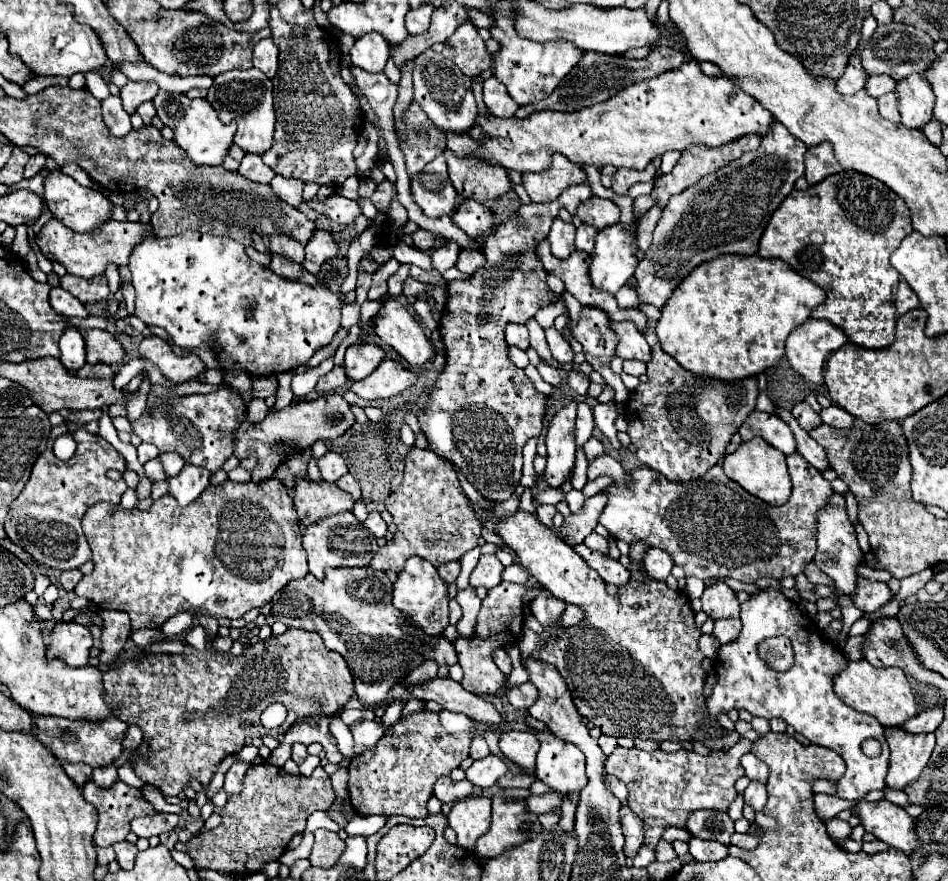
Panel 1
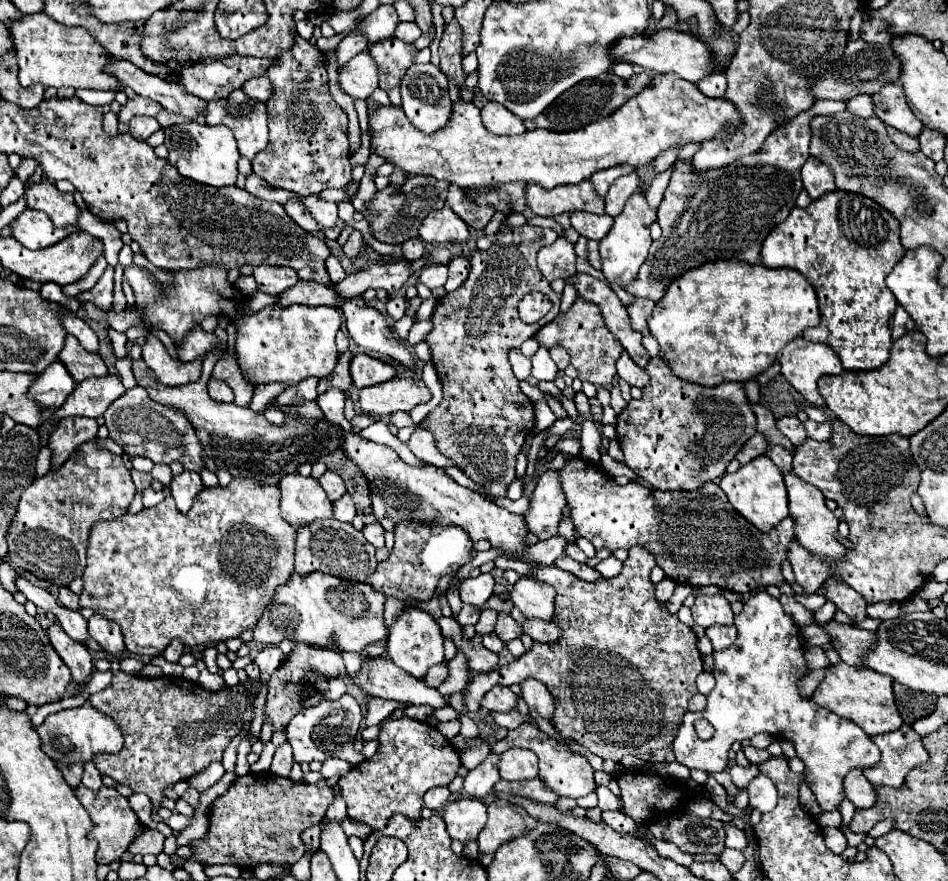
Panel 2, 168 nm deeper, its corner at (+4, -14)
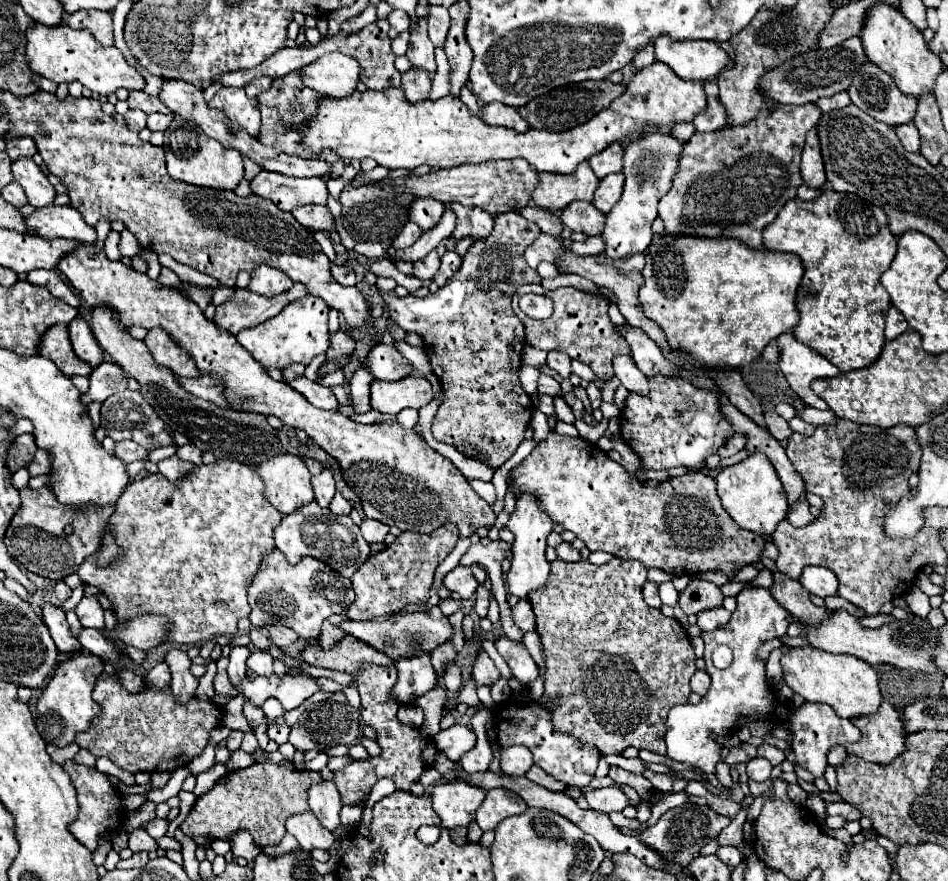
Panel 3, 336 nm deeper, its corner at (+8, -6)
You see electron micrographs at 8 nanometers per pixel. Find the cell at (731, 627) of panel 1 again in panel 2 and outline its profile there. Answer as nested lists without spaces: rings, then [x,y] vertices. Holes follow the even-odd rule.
[[[731,625],[731,627],[709,627],[705,631],[705,635],[709,637],[709,641],[713,643],[713,649],[715,651],[721,651],[725,647],[729,647],[735,637],[737,637],[737,629]]]

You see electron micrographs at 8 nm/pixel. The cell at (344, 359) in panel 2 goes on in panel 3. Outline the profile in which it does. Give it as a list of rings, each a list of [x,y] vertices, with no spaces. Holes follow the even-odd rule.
[[[339,329],[337,333],[331,333],[331,345],[327,349],[327,359],[339,359],[343,355],[351,355],[353,349],[355,349],[355,341],[351,339],[351,335]]]

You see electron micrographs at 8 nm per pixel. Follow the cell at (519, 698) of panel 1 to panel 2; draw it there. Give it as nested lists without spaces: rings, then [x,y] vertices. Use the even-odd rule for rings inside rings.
[[[497,685],[497,687],[493,687],[493,689],[483,697],[481,707],[487,707],[489,711],[509,713],[511,709],[517,709],[517,701],[519,701],[519,697],[517,697],[509,687]]]

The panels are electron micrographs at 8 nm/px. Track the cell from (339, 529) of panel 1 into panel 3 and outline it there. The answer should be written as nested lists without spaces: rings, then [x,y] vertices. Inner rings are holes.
[[[315,503],[303,505],[297,511],[283,515],[279,527],[273,529],[273,535],[275,535],[275,547],[285,553],[289,563],[297,563],[301,557],[311,555],[327,563],[343,577],[351,577],[371,555],[369,543],[363,539],[359,527],[351,521],[351,517],[333,515],[329,509],[323,509]]]

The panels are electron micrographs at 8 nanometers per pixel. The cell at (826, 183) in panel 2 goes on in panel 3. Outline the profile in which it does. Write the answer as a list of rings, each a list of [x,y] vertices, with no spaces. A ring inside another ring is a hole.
[[[813,127],[807,133],[805,149],[803,149],[803,161],[801,161],[801,175],[803,175],[805,185],[809,185],[813,189],[823,187],[823,183],[825,183],[825,169],[823,169],[823,159],[821,159],[817,127]]]

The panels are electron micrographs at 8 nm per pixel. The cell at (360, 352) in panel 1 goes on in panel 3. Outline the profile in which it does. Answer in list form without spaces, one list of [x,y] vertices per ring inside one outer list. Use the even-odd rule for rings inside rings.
[[[375,345],[367,355],[367,365],[375,379],[381,381],[399,381],[413,373],[413,365],[393,347],[393,345]]]

